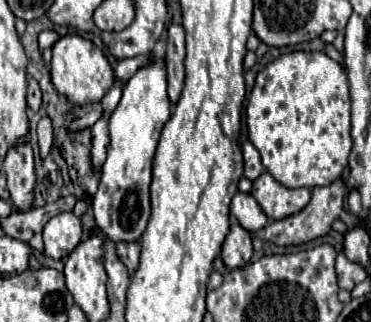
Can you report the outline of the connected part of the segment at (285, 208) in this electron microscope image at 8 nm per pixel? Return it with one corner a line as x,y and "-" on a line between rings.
262,173
252,187
252,197
258,201
260,209
266,213
268,219
280,221
290,215
300,213
308,201
310,191
308,189
286,189
270,173

